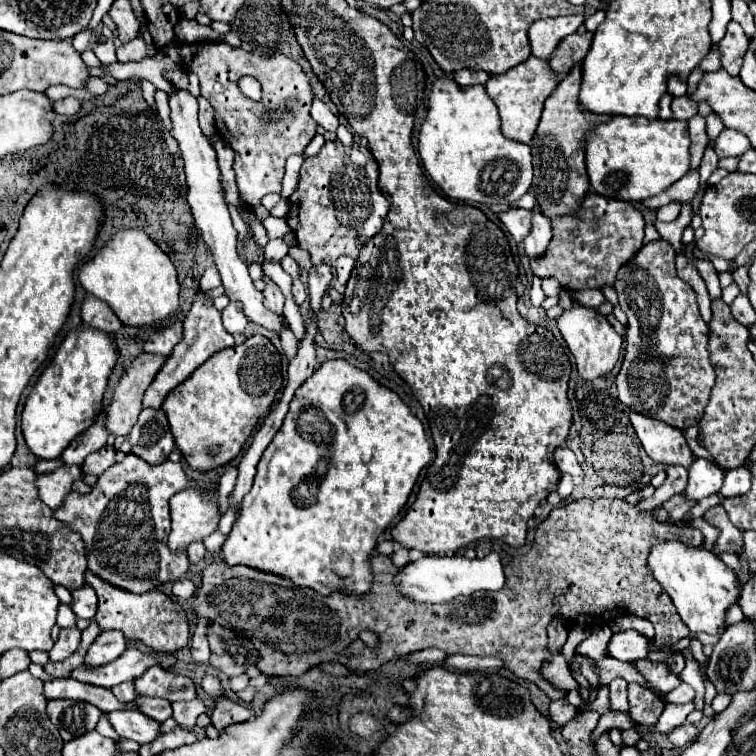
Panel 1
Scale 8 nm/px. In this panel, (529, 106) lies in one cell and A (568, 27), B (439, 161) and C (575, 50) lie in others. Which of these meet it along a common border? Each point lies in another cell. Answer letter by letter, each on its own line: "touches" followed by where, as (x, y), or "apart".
A: touches (540, 58)
B: touches (500, 119)
C: touches (552, 69)

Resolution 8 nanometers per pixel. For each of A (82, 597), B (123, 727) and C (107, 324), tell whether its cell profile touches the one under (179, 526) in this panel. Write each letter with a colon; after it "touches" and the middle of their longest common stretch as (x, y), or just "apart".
A: apart
B: apart
C: apart

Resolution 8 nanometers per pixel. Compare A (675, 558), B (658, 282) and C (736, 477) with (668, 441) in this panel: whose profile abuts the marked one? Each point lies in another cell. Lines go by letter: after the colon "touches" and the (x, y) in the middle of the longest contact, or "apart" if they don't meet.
A: apart
B: touches (657, 419)
C: apart

